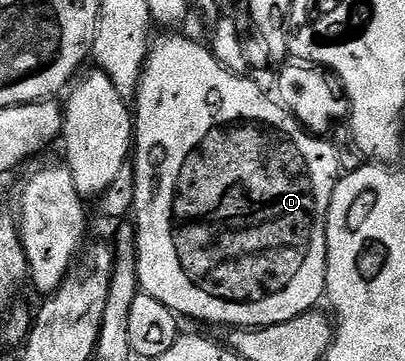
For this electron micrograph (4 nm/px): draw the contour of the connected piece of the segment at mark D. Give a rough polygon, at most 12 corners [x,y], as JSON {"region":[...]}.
{"region":[[181,34],[131,156],[144,295],[322,303],[337,152]]}

